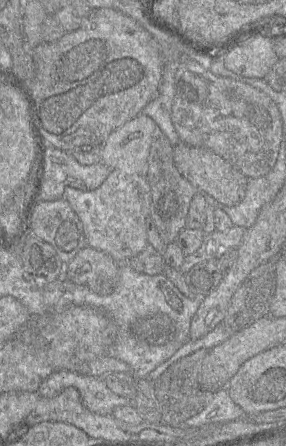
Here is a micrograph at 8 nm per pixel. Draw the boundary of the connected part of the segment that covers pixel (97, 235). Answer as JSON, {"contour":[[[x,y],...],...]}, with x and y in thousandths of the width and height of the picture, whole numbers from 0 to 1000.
{"contour":[[[388,381],[357,415],[322,428],[227,419],[220,444],[287,498],[304,549],[444,592],[517,549],[510,493],[528,475],[528,422],[507,392]]]}

